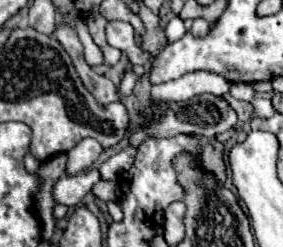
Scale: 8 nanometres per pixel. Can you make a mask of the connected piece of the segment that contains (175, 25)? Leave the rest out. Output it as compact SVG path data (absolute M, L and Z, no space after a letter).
M178 16L170 18L170 22L168 22L168 26L166 26L166 44L172 44L172 42L180 40L184 34L186 34L184 22L182 22Z

